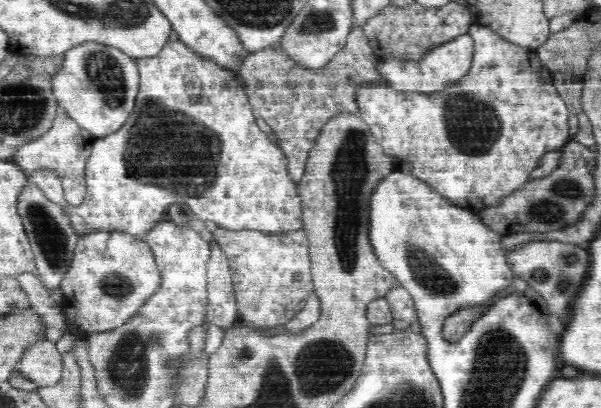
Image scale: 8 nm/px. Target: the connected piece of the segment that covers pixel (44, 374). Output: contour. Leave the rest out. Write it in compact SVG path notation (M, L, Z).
M44 336L22 349L16 370L38 387L54 386L62 378L65 361L56 343Z

